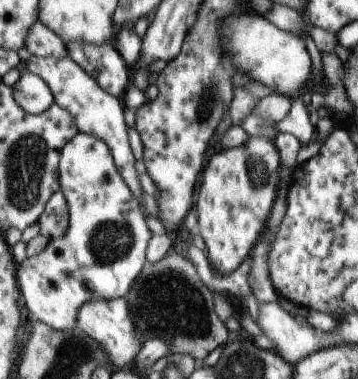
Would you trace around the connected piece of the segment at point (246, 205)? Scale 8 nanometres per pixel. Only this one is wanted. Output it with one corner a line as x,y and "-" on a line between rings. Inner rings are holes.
248,136
247,141
236,148
218,149
206,161
196,199
196,227
206,246
207,259
218,275
233,273
262,237
278,191
280,165
273,143
257,136

